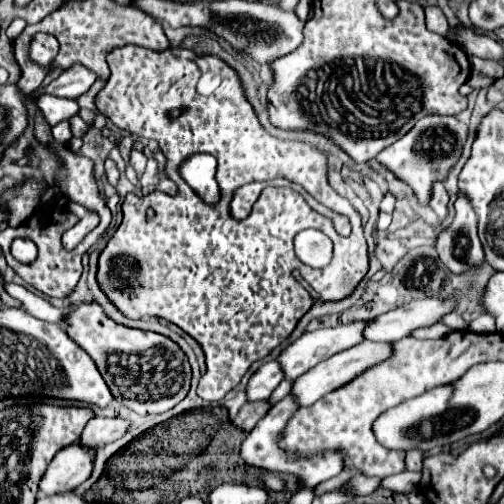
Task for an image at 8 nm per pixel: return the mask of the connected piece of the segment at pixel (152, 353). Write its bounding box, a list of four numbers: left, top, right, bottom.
[65,301,191,415]

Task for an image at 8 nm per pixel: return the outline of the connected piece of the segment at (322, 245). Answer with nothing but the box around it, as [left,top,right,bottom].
[295,229,333,267]

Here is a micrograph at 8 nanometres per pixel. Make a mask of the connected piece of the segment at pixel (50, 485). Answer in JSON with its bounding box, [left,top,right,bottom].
[39,443,95,495]

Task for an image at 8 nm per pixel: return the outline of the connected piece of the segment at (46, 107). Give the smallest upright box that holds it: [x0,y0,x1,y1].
[35,95,79,127]

